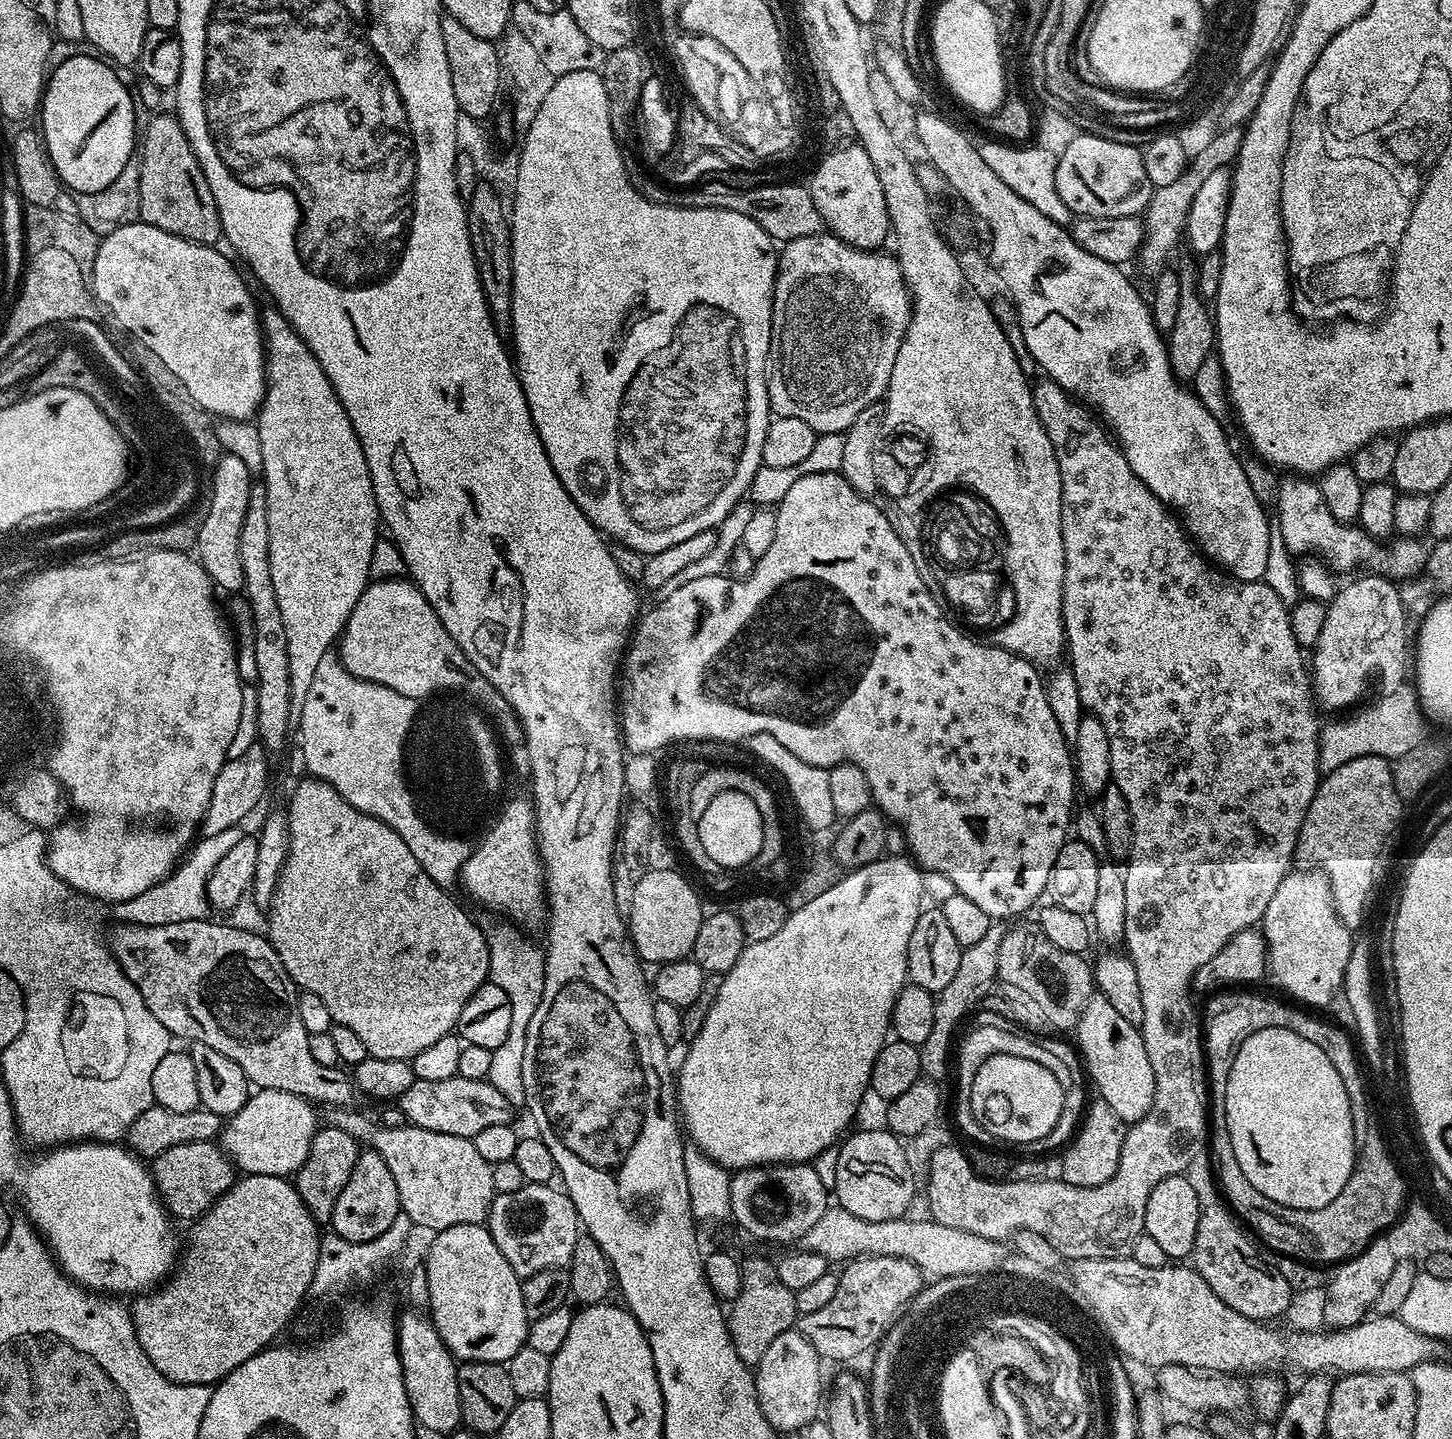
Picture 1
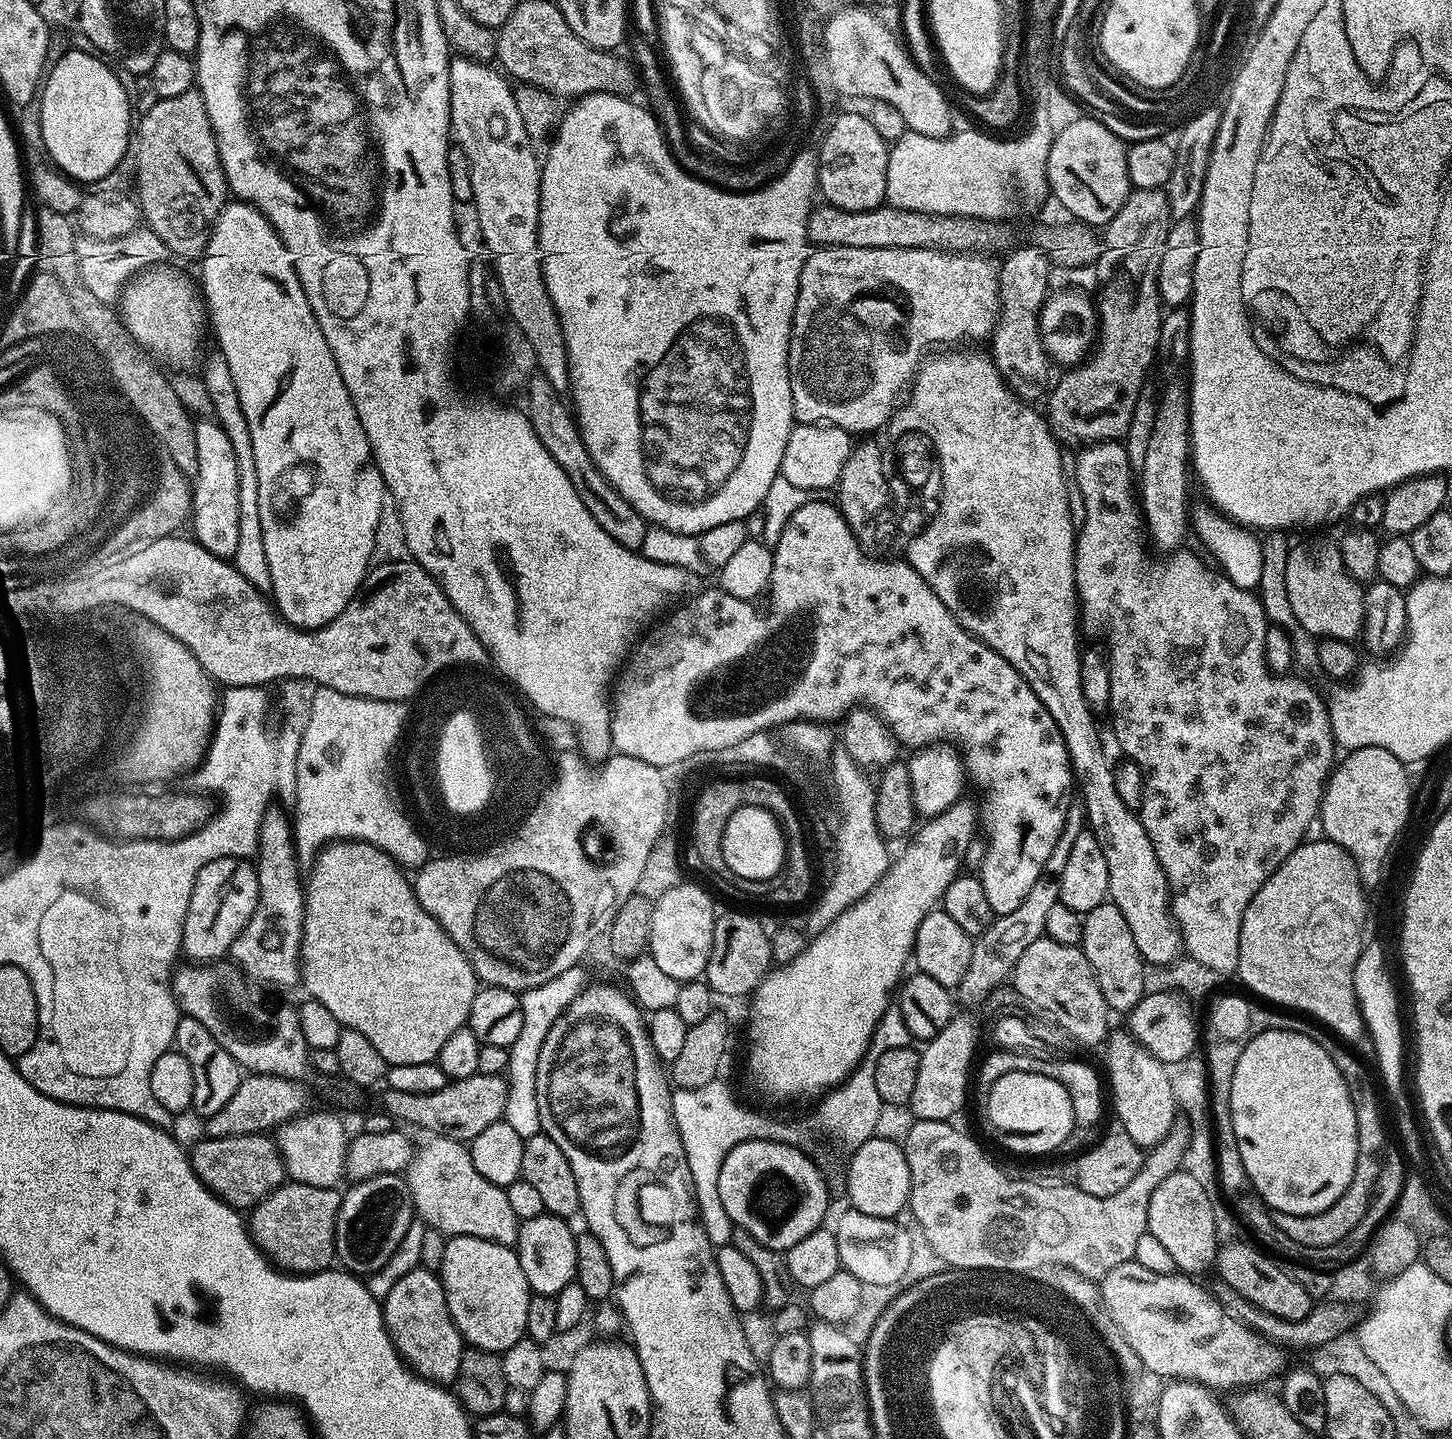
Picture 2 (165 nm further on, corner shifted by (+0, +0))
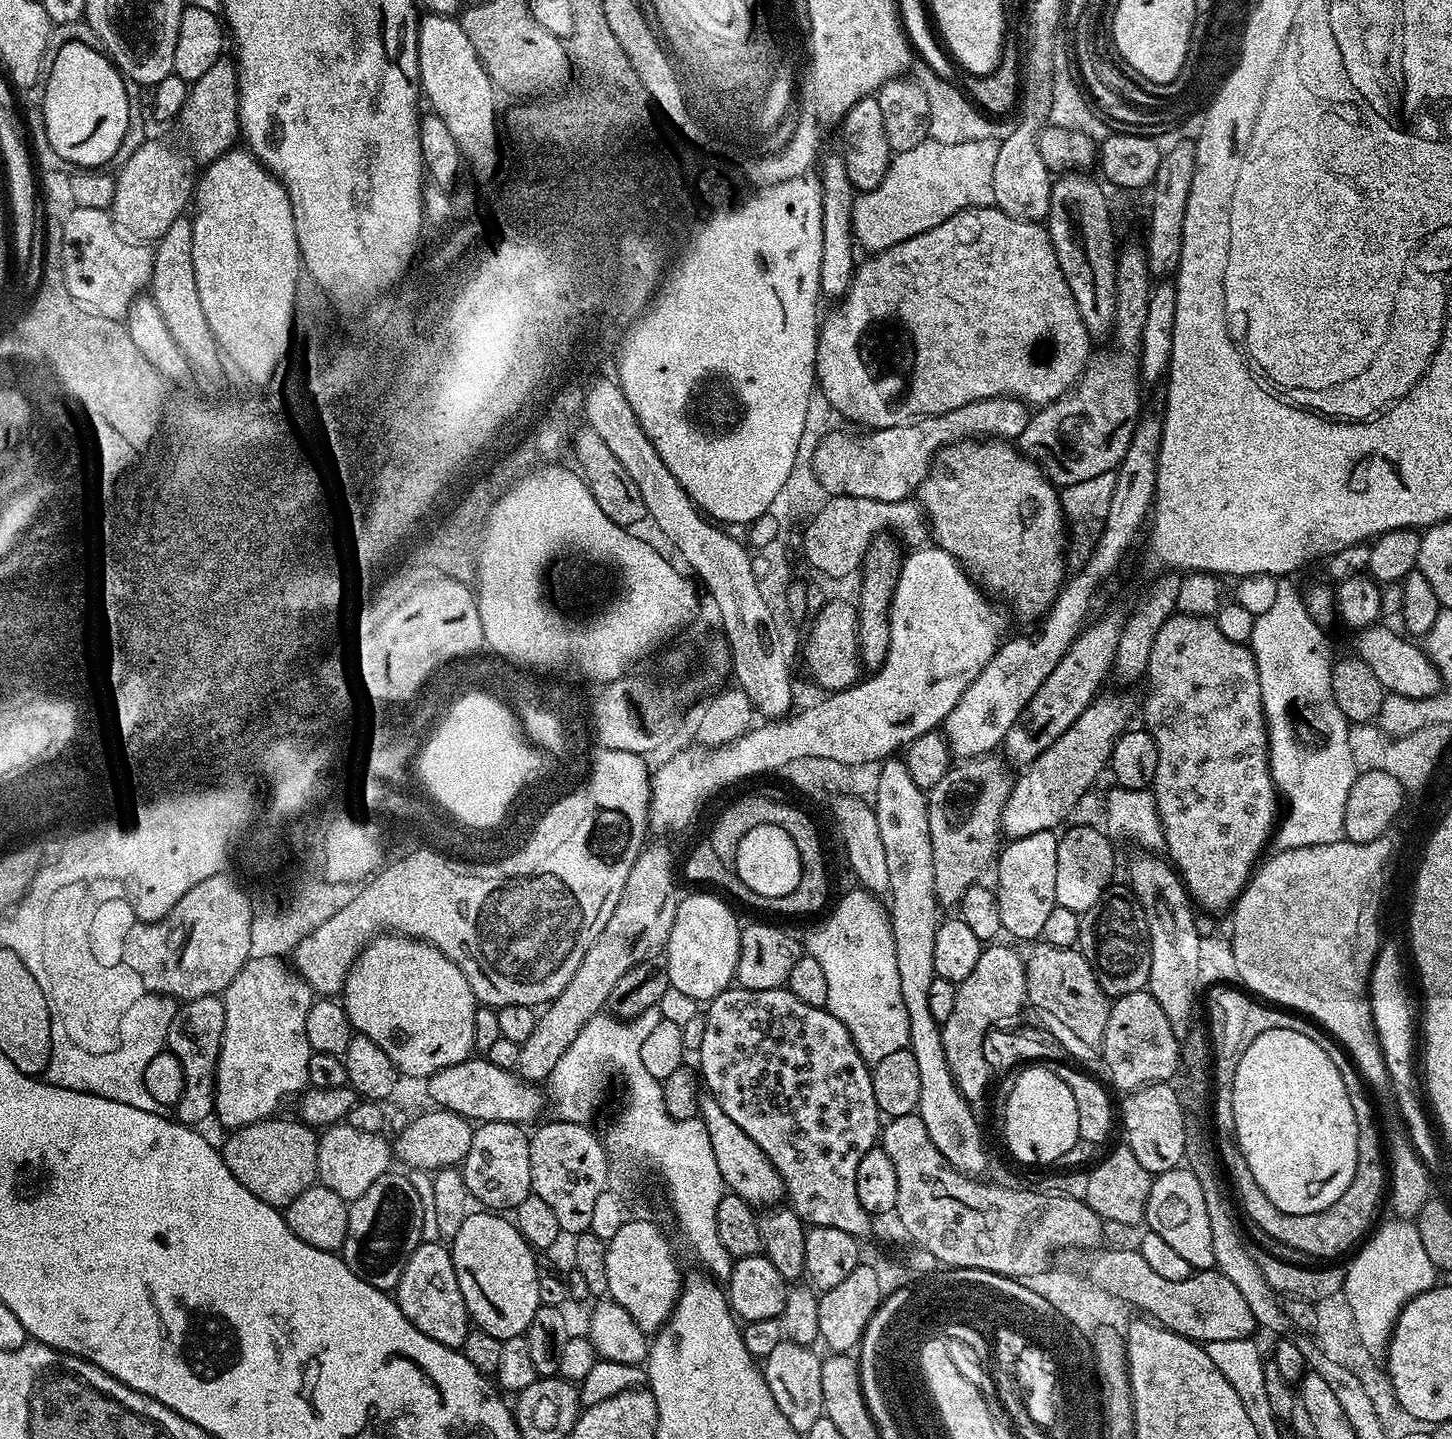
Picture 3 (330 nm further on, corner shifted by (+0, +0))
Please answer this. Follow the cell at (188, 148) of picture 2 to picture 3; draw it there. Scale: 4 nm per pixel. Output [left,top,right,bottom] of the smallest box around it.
[178,58,242,162]

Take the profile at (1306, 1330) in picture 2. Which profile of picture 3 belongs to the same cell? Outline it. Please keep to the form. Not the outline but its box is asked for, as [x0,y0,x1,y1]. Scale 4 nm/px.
[1083,1248,1258,1344]

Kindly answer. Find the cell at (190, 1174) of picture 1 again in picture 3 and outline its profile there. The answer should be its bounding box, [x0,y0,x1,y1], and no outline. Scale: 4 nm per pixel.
[222,1118,320,1210]

